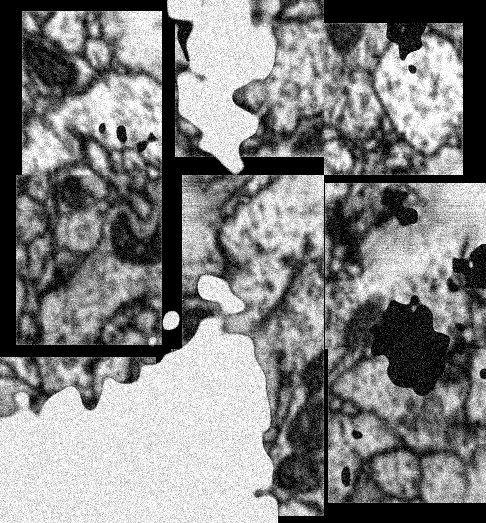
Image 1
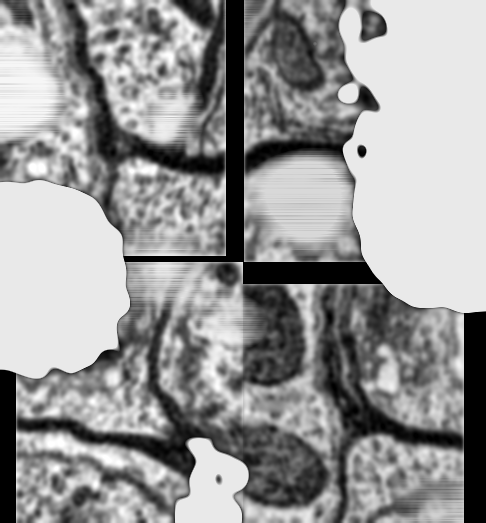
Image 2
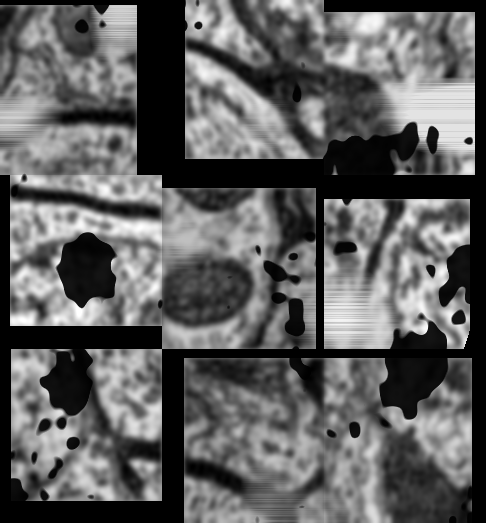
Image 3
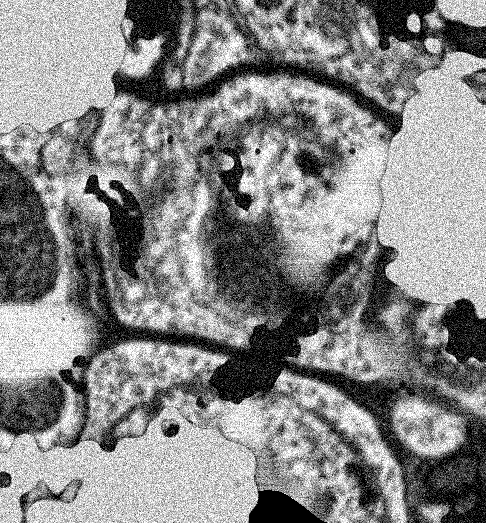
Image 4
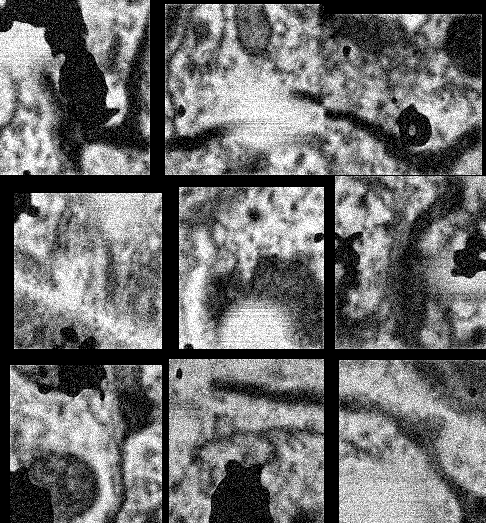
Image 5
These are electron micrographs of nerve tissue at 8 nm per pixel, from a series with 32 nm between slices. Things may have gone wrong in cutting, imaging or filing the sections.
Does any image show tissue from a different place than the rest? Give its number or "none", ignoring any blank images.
1

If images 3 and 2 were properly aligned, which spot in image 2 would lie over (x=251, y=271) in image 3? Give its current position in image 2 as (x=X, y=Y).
(x=320, y=458)

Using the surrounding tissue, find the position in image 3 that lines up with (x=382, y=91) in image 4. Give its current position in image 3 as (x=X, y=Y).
(x=242, y=456)

